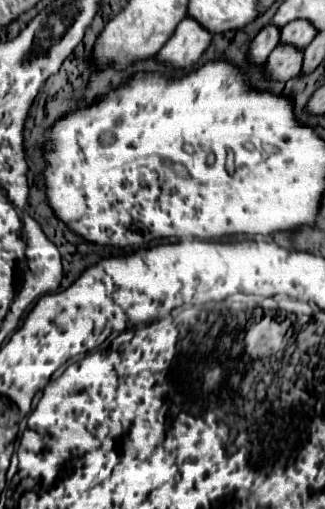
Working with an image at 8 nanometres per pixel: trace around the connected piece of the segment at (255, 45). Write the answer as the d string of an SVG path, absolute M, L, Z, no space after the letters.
M274 23L266 25L260 29L260 33L252 39L250 43L250 61L252 63L264 63L270 55L270 51L278 45L280 41L280 27L274 27Z

